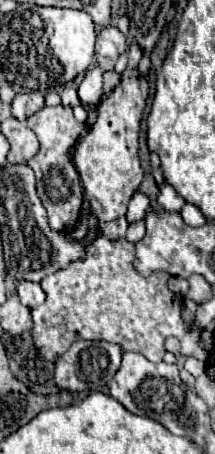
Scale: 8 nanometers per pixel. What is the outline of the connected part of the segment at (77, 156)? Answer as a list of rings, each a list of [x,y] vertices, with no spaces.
[[[124,73],[114,93],[110,93],[106,101],[98,103],[96,123],[90,125],[88,133],[76,143],[72,151],[72,161],[84,183],[86,199],[100,223],[124,217],[128,201],[142,185],[144,173],[138,161],[138,131],[142,111],[146,107],[146,97],[146,77],[138,73]]]

